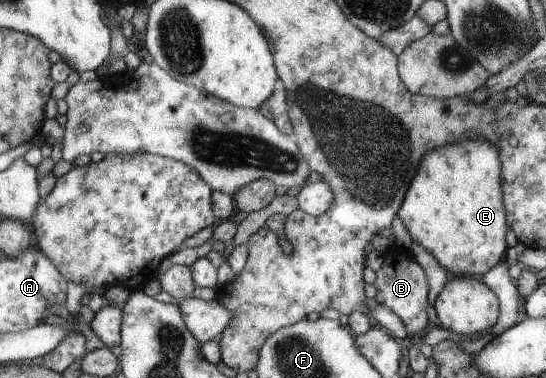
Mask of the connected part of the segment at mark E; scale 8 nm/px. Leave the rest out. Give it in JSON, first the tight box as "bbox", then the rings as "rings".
{"bbox":[398,138,509,277],"rings":[[[483,138],[453,142],[452,144],[431,150],[426,155],[423,155],[423,167],[419,167],[419,173],[415,174],[413,181],[410,183],[410,189],[407,190],[402,207],[398,211],[398,216],[403,221],[403,225],[408,229],[412,239],[433,253],[434,258],[446,269],[450,276],[481,277],[496,263],[502,262],[501,257],[503,257],[503,253],[507,249],[505,233],[507,233],[507,222],[509,220],[506,218],[506,204],[502,198],[503,193],[501,193],[501,175],[499,173],[502,171],[502,160],[499,161],[499,157],[501,156],[499,155],[498,147],[495,147],[494,144]]]}

